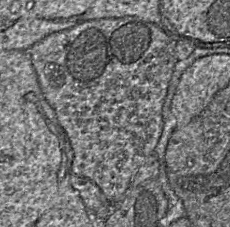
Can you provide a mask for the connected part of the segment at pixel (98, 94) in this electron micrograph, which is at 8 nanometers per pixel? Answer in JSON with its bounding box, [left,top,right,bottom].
[28,17,178,204]

